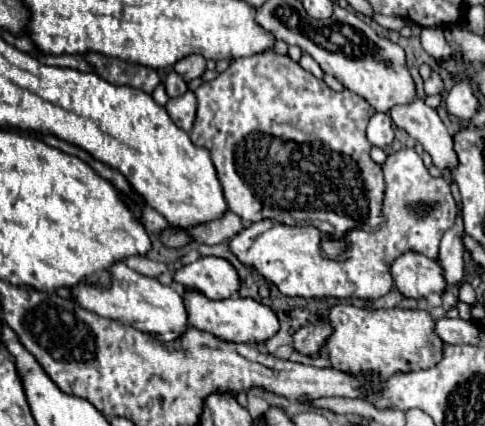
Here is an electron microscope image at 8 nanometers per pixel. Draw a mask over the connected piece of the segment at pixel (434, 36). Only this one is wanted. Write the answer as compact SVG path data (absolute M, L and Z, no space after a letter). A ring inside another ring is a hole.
M422 28L422 36L420 36L420 42L422 42L422 48L434 56L434 58L444 58L444 56L450 56L450 54L456 54L450 44L444 40L444 32L440 28Z

